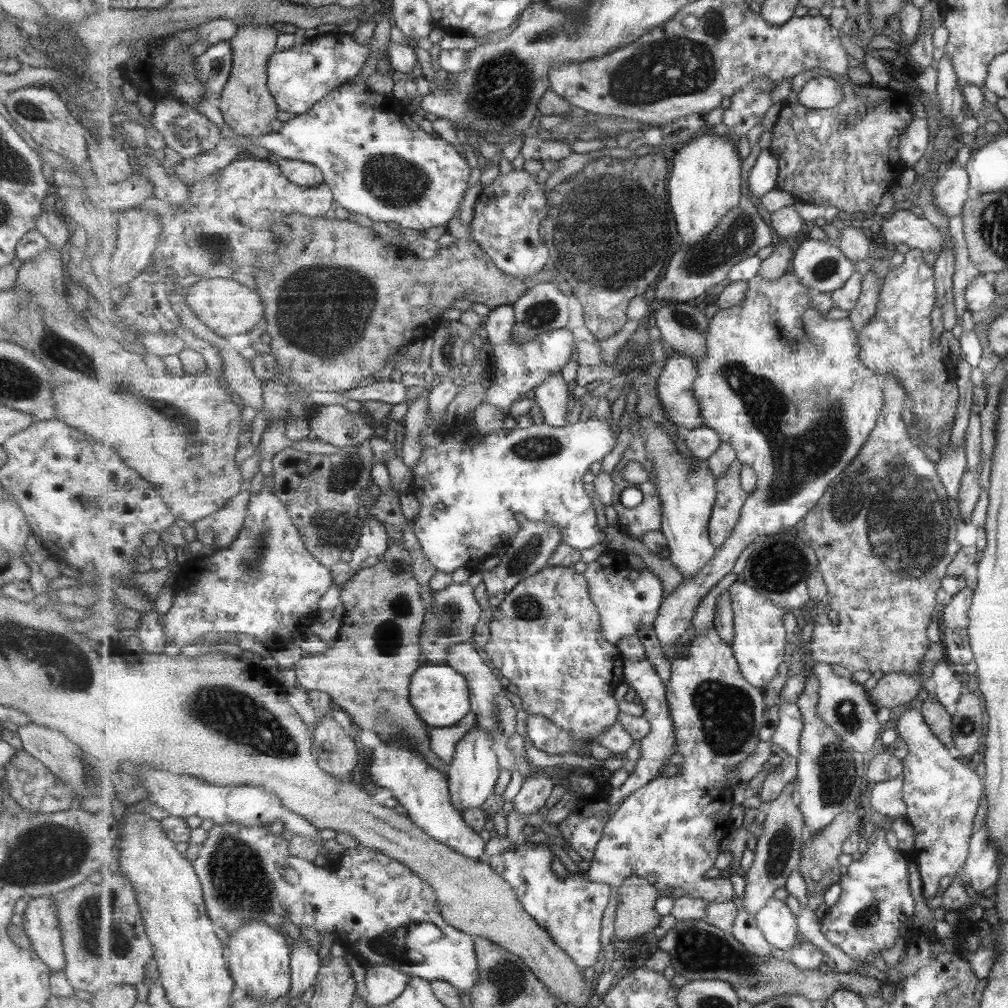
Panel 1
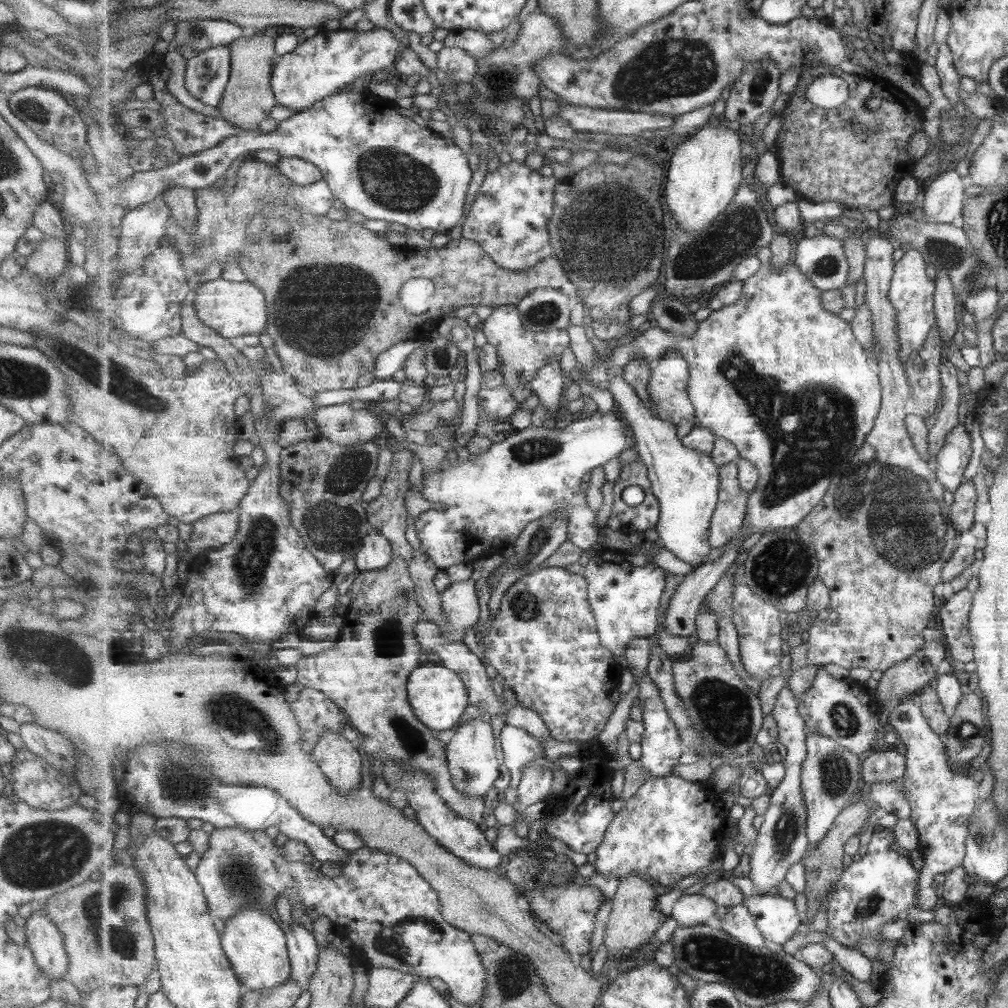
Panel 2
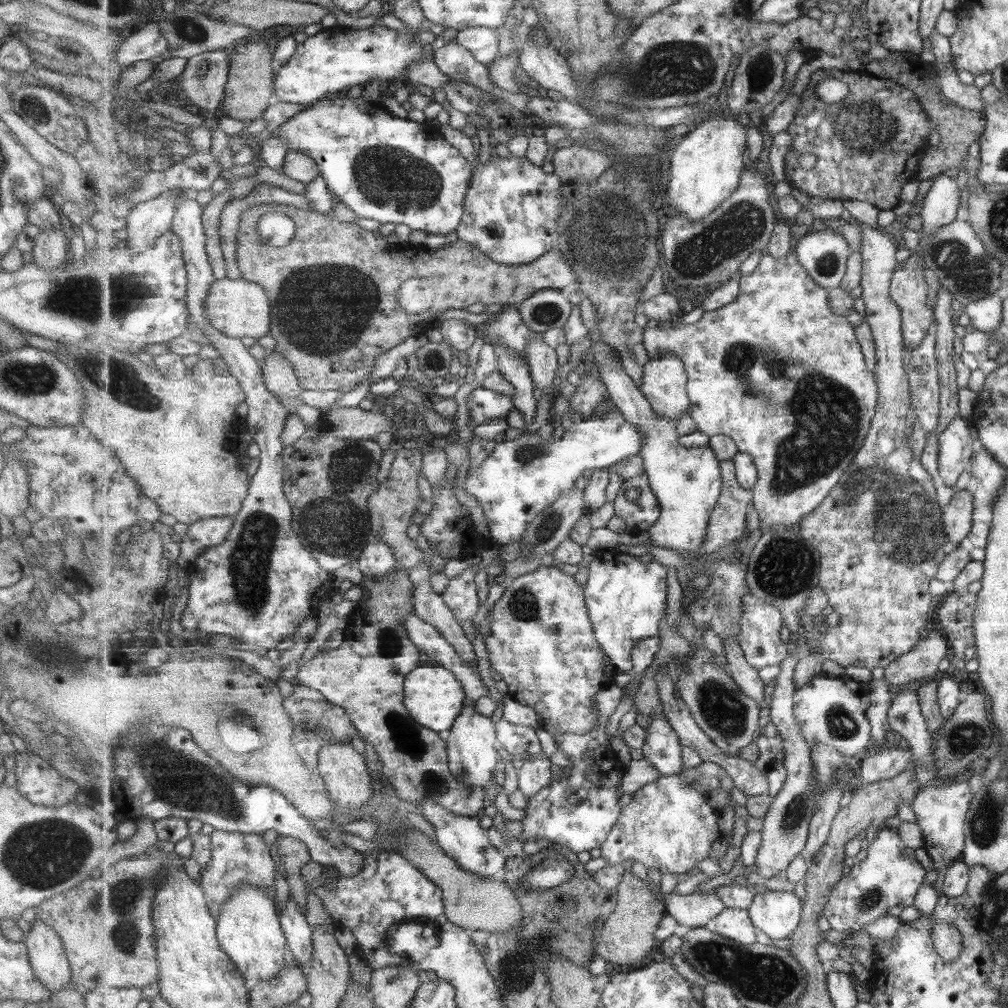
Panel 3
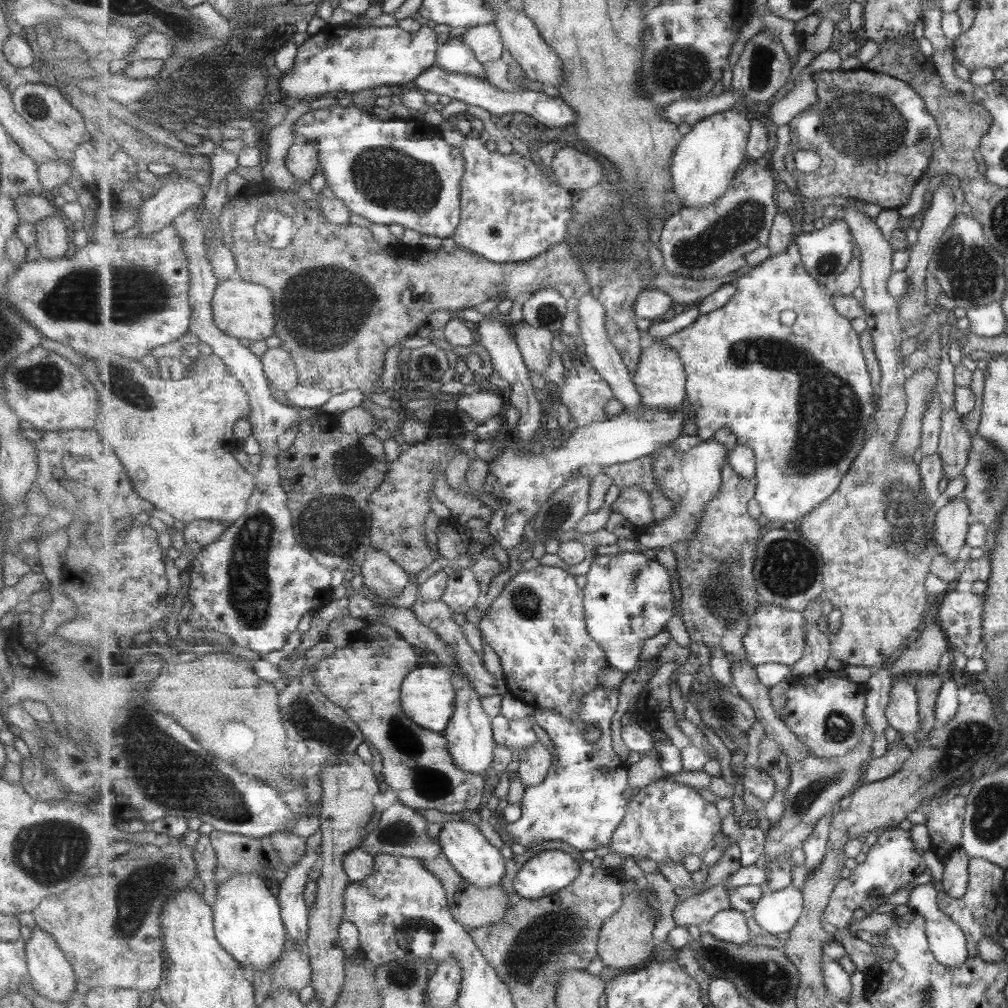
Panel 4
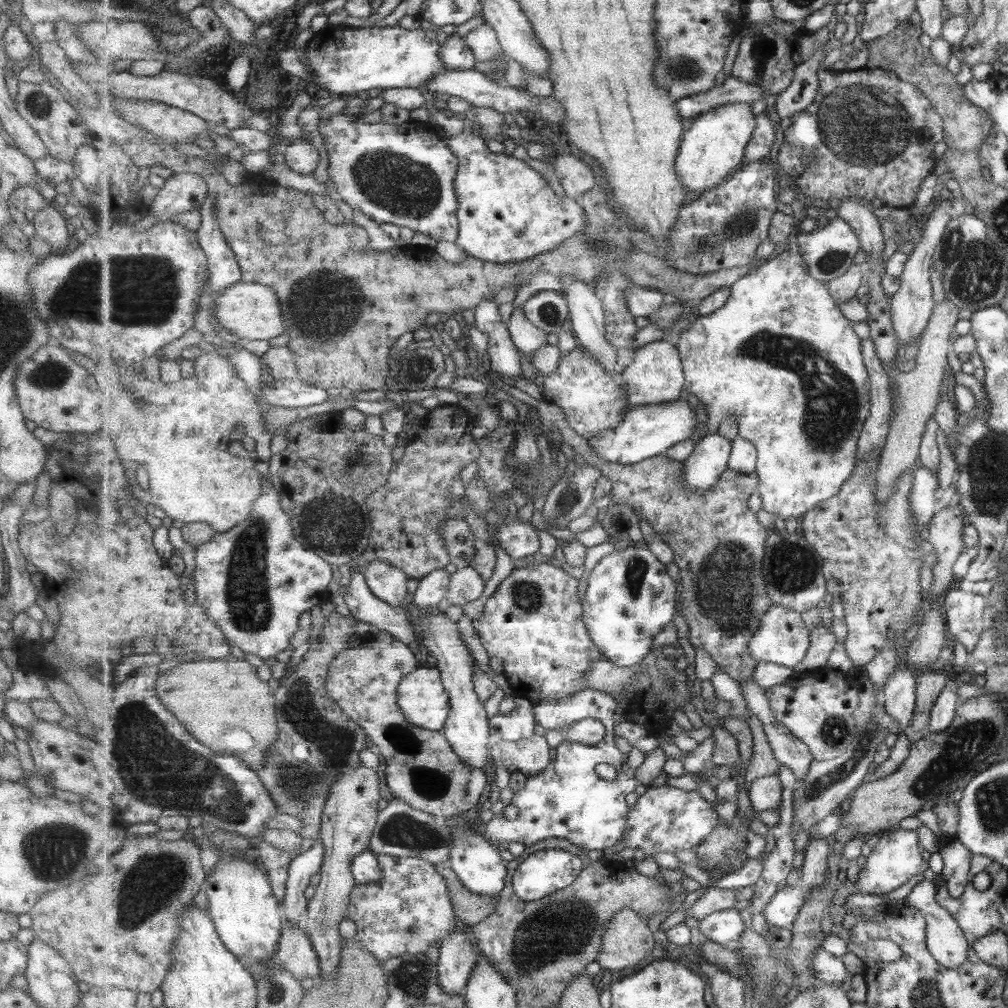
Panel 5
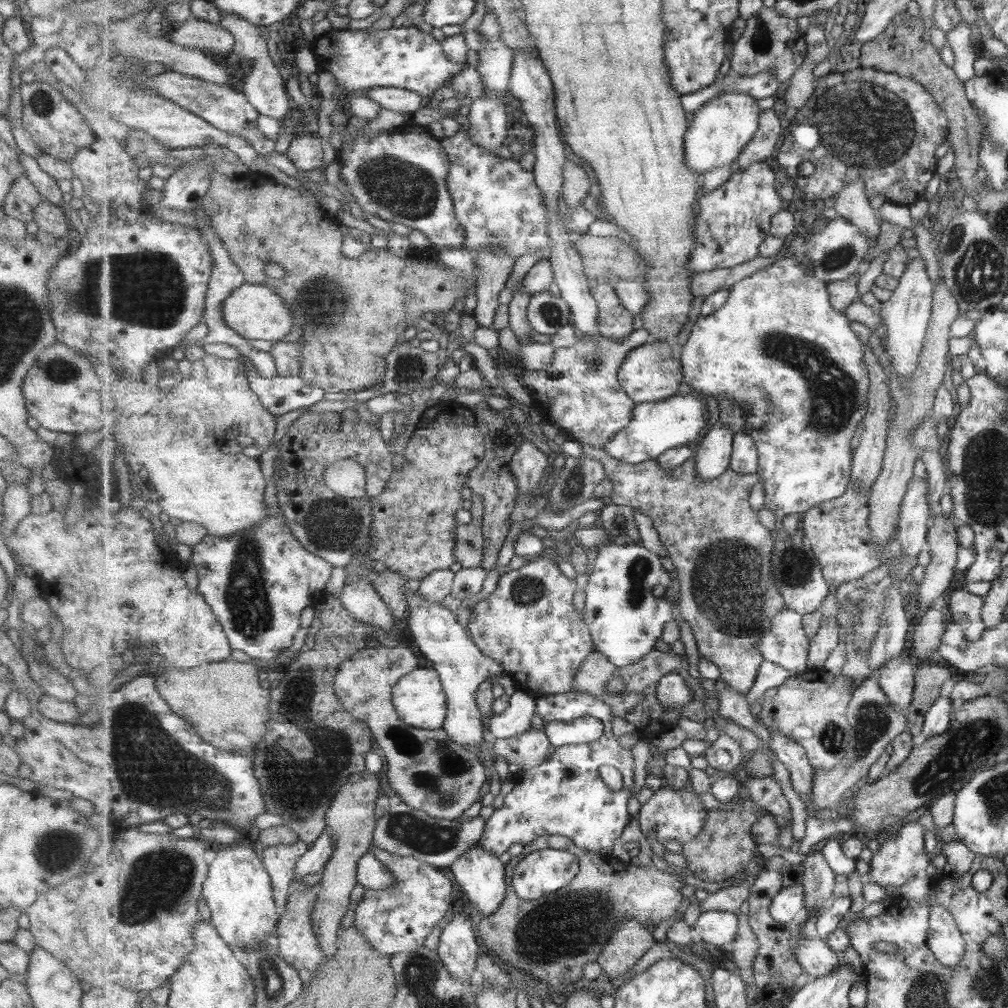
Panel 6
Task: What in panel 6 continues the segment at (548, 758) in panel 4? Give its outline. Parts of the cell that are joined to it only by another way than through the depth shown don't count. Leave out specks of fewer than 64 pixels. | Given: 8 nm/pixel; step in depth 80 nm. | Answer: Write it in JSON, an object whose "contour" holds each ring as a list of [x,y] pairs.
{"contour":[[[535,729],[513,738],[496,738],[491,746],[496,757],[503,757],[515,771],[541,766],[555,749],[545,731]]]}

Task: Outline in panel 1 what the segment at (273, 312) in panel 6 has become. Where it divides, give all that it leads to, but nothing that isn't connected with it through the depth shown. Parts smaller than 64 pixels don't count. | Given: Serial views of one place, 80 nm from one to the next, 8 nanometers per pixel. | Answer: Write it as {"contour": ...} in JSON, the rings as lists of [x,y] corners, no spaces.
{"contour":[[[232,278],[201,279],[185,289],[185,297],[193,312],[219,336],[247,334],[265,319],[265,305],[259,291],[237,282]]]}

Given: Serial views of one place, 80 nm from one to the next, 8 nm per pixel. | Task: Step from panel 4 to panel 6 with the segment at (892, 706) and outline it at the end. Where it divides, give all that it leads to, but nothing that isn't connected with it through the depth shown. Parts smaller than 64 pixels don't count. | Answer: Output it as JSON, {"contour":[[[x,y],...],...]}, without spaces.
{"contour":[[[902,657],[884,664],[877,672],[876,679],[885,691],[887,699],[897,711],[905,713],[912,703],[912,690],[915,687],[915,667]]]}

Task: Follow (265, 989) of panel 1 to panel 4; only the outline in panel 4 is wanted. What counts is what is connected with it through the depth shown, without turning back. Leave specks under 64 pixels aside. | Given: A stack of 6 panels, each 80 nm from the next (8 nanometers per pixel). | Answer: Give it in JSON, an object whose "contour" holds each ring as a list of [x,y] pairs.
{"contour":[[[238,874],[217,884],[217,901],[213,905],[216,935],[223,945],[240,961],[249,976],[256,970],[267,970],[279,962],[285,950],[288,928],[281,912],[276,889],[268,877]]]}

